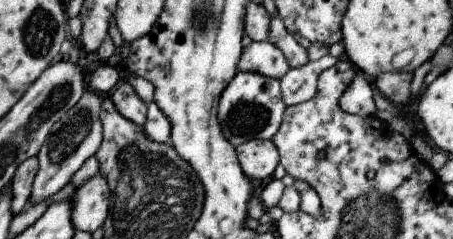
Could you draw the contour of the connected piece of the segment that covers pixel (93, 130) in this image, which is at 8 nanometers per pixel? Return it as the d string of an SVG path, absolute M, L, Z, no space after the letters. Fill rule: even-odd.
M84 90L78 103L52 126L48 139L37 153L39 170L33 183L30 200L41 202L54 195L71 180L84 162L98 151L103 140L103 125L100 119L103 101L104 99L94 91Z

